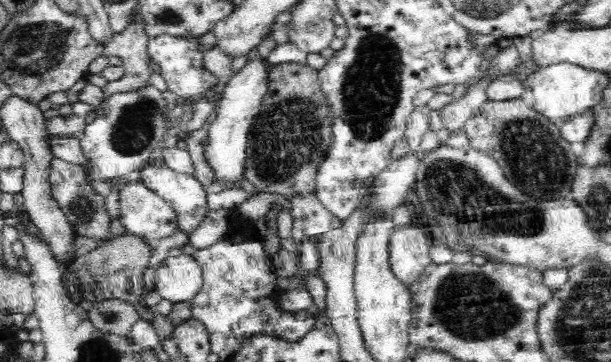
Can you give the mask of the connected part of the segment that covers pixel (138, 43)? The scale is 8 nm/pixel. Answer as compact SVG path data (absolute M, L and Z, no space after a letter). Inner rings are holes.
M134 23L128 25L123 32L114 34L113 40L104 46L102 53L103 57L118 57L123 61L125 74L119 80L108 82L103 87L103 99L109 95L131 92L148 84L150 70L148 63L148 43L146 32L143 30L143 25Z

